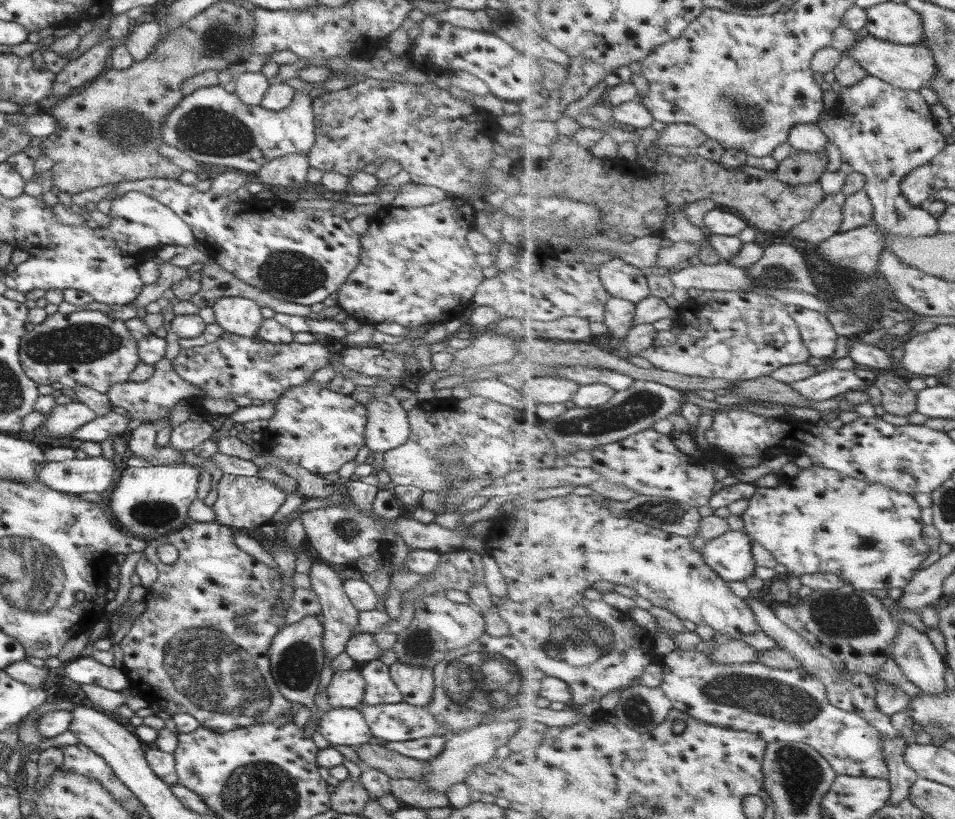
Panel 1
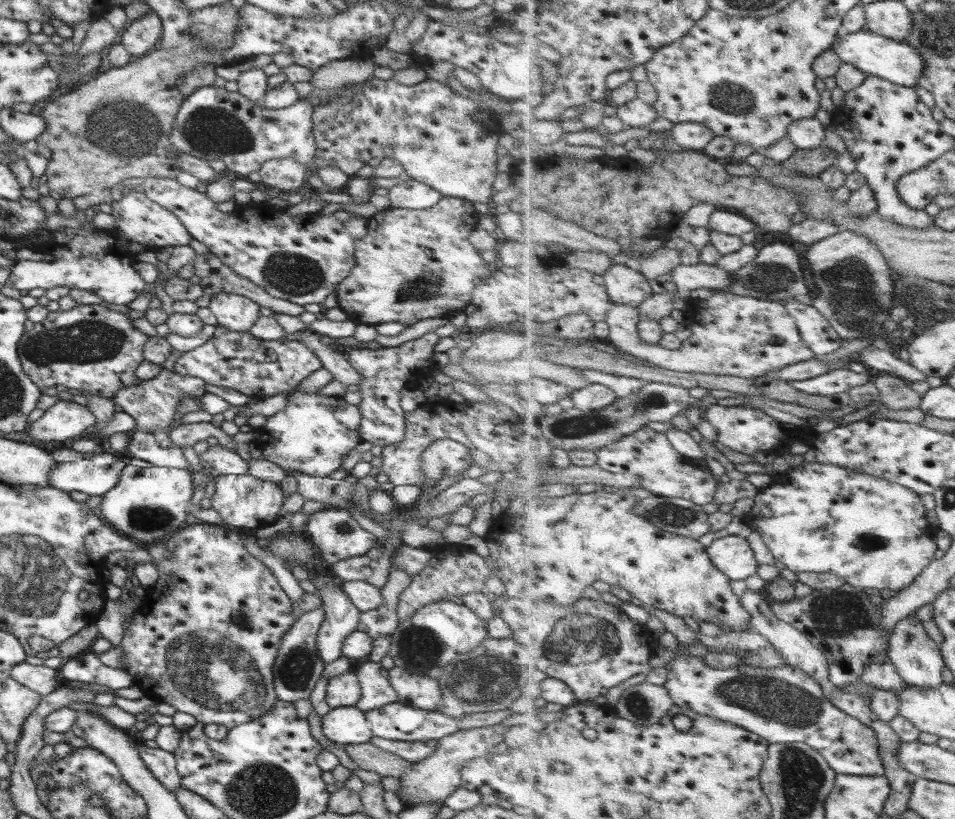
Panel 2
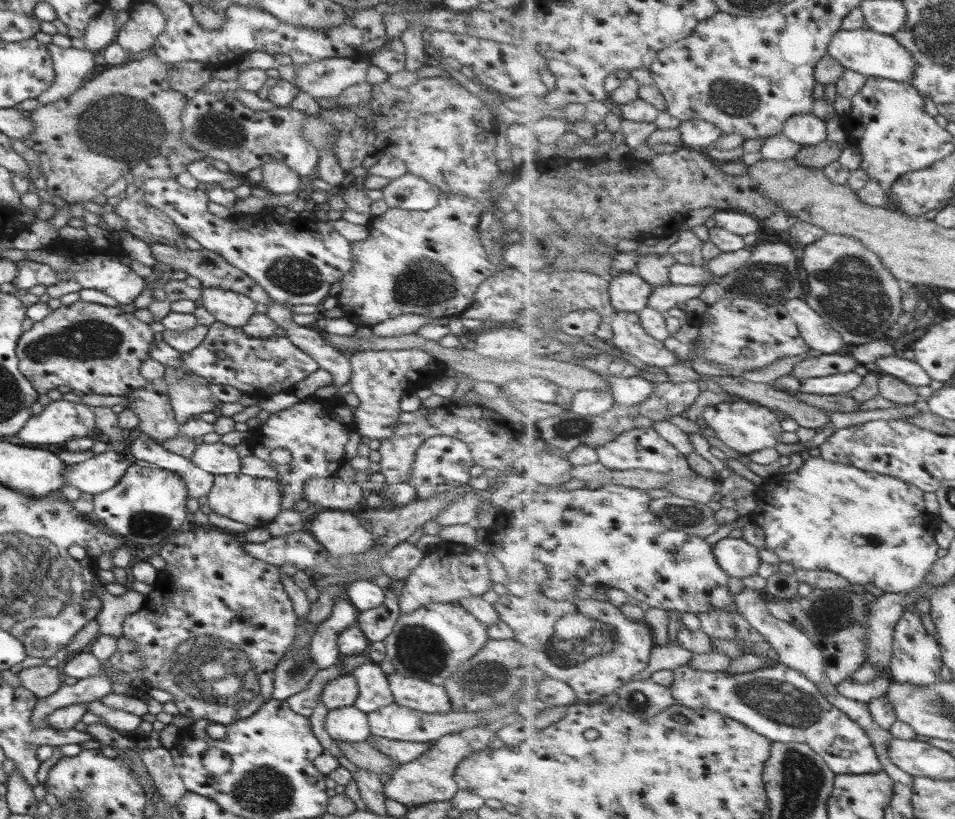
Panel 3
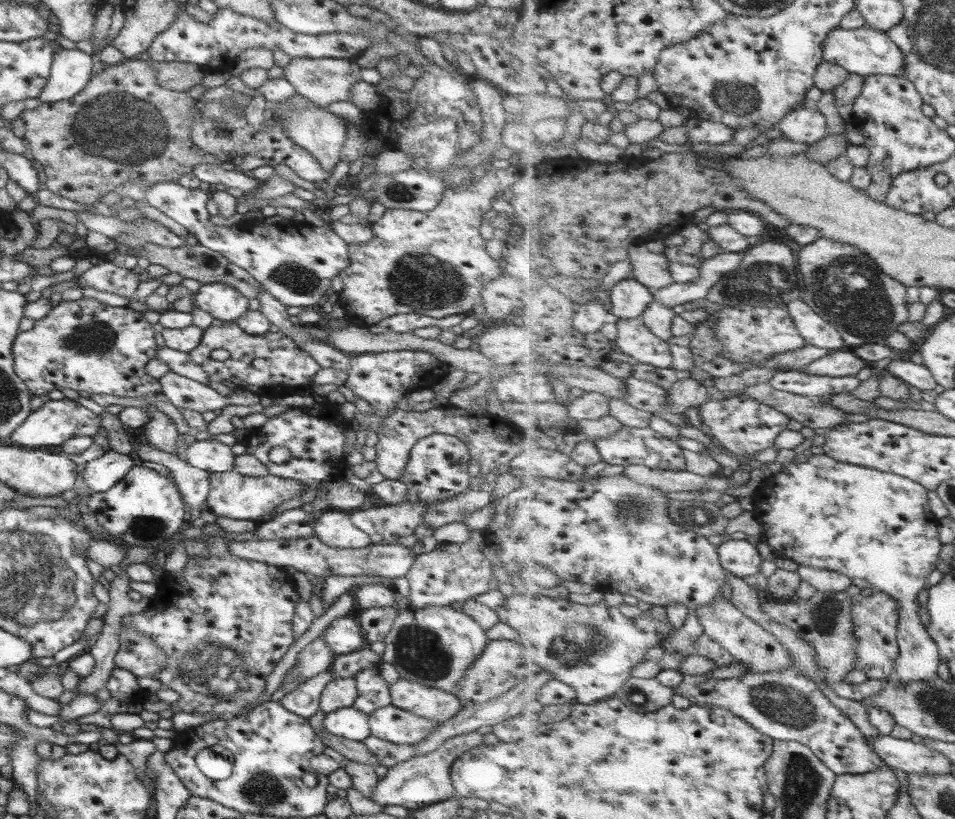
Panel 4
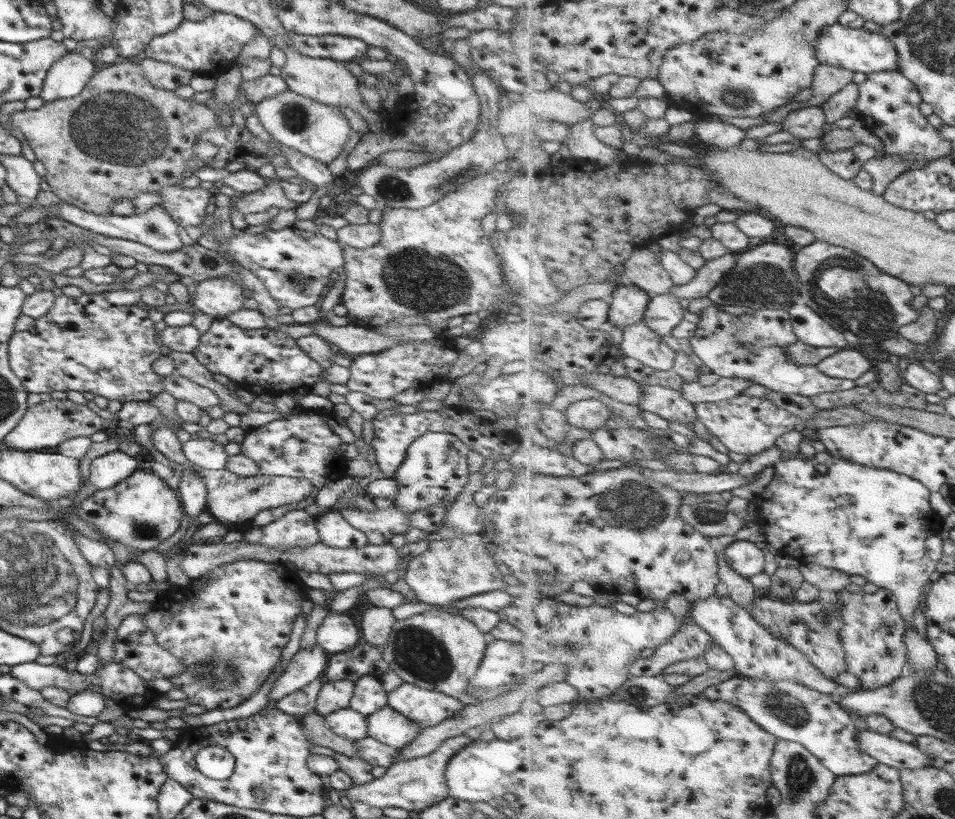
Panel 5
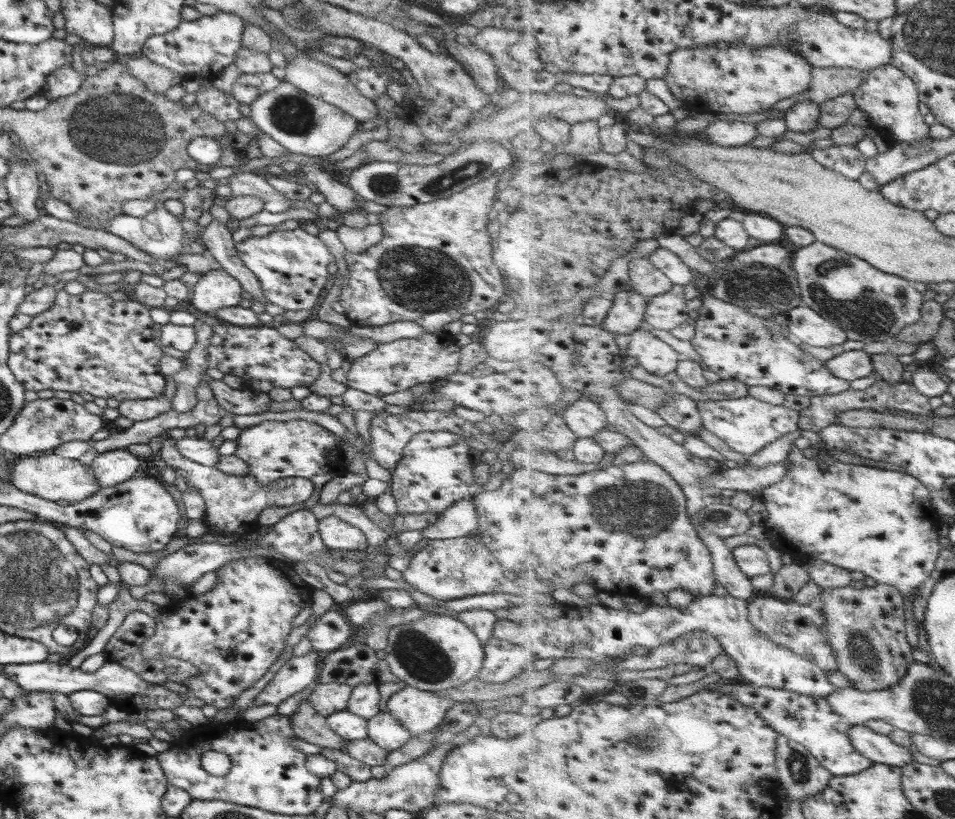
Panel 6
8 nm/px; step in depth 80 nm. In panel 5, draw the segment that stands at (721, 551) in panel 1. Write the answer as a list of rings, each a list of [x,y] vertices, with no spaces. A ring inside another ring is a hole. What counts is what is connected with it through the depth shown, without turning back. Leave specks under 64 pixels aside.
[[[749,540],[735,541],[724,549],[727,564],[741,576],[753,578],[757,575],[765,575],[764,550],[757,548]]]

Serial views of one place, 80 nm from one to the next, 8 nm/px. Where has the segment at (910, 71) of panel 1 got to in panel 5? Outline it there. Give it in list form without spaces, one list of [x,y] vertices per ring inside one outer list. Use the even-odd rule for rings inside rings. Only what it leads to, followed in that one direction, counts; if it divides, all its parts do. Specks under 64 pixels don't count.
[[[839,22],[826,26],[817,42],[819,63],[836,65],[855,72],[859,77],[871,72],[893,72],[899,68],[899,52],[893,41],[879,31],[868,32],[865,28],[851,28]]]

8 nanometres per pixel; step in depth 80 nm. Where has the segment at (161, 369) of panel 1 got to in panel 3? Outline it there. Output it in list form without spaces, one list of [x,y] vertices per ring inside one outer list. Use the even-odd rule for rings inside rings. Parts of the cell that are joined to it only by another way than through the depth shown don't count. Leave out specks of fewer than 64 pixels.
[[[163,379],[150,381],[145,388],[138,388],[123,397],[129,400],[125,407],[139,418],[137,428],[156,443],[172,440],[179,434],[179,423],[168,405]]]

